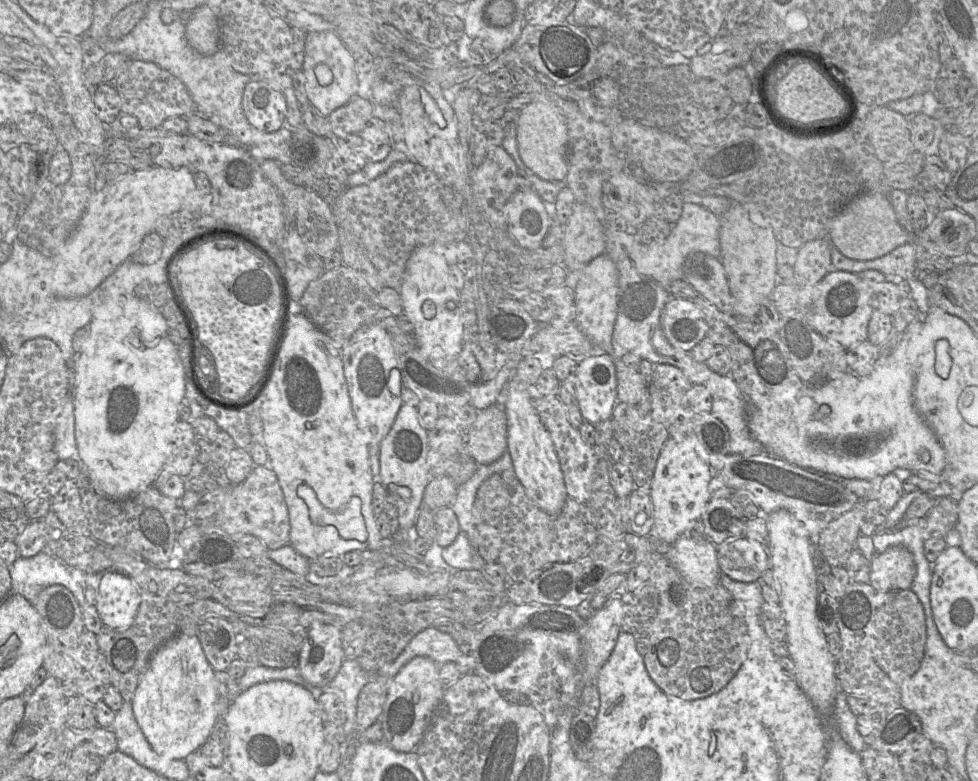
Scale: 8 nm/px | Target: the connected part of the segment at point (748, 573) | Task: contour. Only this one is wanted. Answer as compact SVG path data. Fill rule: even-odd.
M746 536L725 541L717 546L720 571L735 581L757 582L767 566L767 550Z

